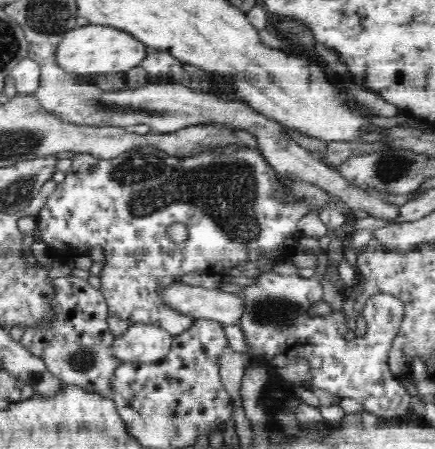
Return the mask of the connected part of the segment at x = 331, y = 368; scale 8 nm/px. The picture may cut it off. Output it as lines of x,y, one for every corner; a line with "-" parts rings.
273,271
262,274
254,278
255,282
251,286
244,286
240,291
240,295
245,297
245,314
238,320
237,324
241,326
241,330
245,336
245,342
251,349
245,356
255,356
259,354
259,358
264,358
267,364
272,367
283,368
289,364
291,358
304,358
312,370
310,382
305,386
311,391
315,388
319,390
327,390
332,395
342,398
353,398
361,403
365,411
372,412
383,418
393,418
405,415
411,404
411,396
401,386
401,381
397,382
393,378
393,373
388,365
388,358
392,350
392,343
399,332
400,324
403,320
404,308
403,303
395,298
392,294
373,294
369,300
365,301
361,310
363,324
366,331
362,336
363,346
349,346
350,342
345,340
345,334
349,331
347,326
347,317
343,313
333,311
326,316
309,316
309,308
313,306
323,296
323,287
316,276
311,278
301,278
300,275
280,276

